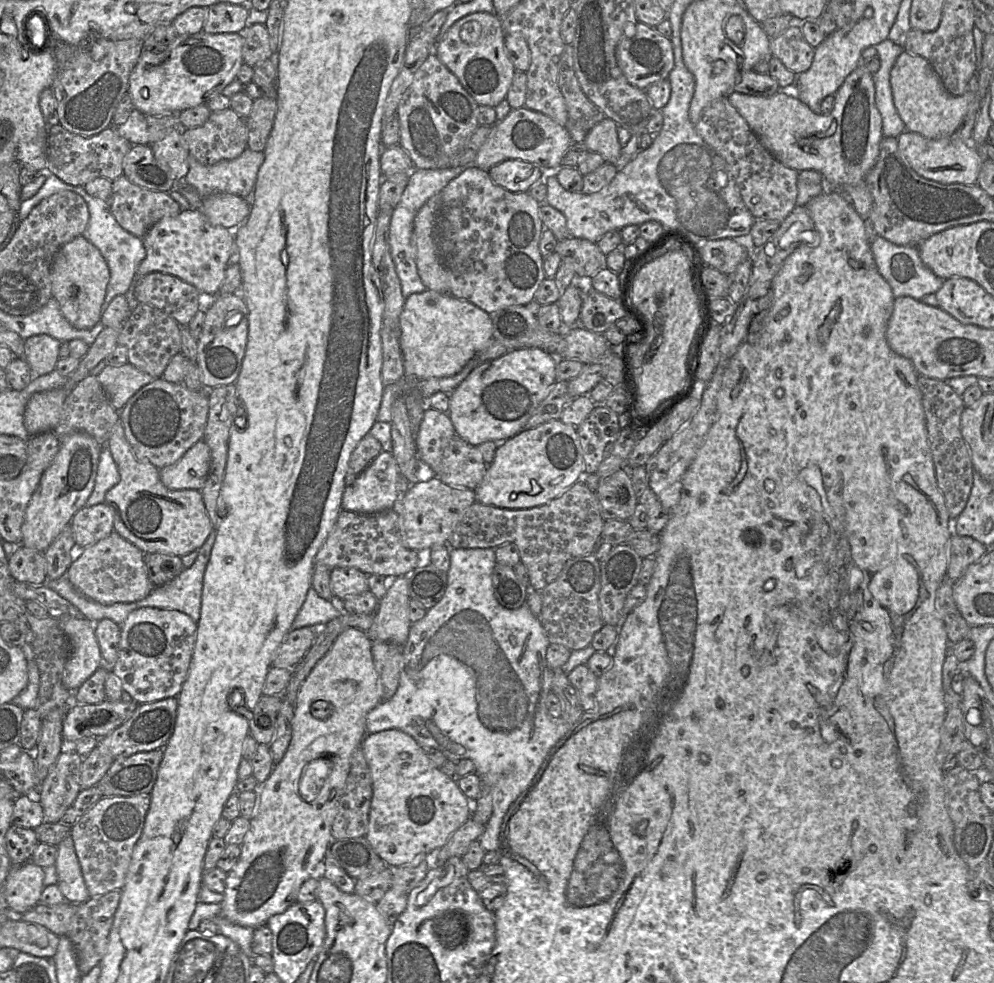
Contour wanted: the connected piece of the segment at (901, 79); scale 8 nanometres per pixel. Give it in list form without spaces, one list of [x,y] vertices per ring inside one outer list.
[[[902,52],[890,71],[890,85],[894,106],[907,131],[929,139],[949,137],[955,133],[978,89],[978,73],[971,77],[966,91],[960,96],[951,95],[931,64],[923,57]]]

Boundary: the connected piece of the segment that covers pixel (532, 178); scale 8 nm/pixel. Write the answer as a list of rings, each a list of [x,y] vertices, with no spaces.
[[[516,159],[503,161],[488,172],[494,183],[512,193],[528,192],[541,180],[540,167]]]

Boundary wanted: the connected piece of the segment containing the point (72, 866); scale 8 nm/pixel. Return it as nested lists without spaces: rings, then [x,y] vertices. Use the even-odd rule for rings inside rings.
[[[71,834],[57,845],[57,850],[55,862],[57,885],[64,899],[72,904],[86,902],[90,899],[90,894],[84,881]]]

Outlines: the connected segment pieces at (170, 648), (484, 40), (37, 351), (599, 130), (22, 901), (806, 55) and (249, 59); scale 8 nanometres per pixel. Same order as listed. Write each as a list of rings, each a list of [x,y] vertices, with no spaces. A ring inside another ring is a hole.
[[[144,607],[131,612],[121,626],[121,639],[119,643],[118,659],[115,665],[112,667],[113,673],[116,676],[118,676],[119,679],[121,680],[123,691],[129,693],[132,696],[133,701],[135,701],[138,704],[150,703],[167,697],[177,697],[177,695],[181,691],[182,684],[187,676],[188,669],[190,666],[196,642],[196,630],[197,630],[197,623],[194,622],[187,614],[184,614],[177,610],[166,610],[166,609],[158,609],[153,607]]]
[[[475,12],[459,19],[442,39],[437,39],[434,54],[458,78],[479,106],[495,108],[506,98],[516,69],[505,48],[505,34],[500,17],[496,13]]]
[[[47,334],[25,340],[24,359],[34,376],[42,376],[56,370],[61,342]]]
[[[606,117],[588,132],[583,143],[590,152],[600,154],[605,162],[616,164],[622,149],[617,127],[615,121]]]
[[[30,861],[12,868],[3,883],[9,908],[21,916],[38,904],[45,887],[44,876],[43,868]]]
[[[790,25],[780,36],[771,39],[770,51],[796,75],[810,68],[815,55],[815,49],[805,40],[797,25]]]
[[[265,24],[247,25],[242,31],[243,62],[251,67],[264,60],[274,58],[275,54],[270,46],[270,36]]]

